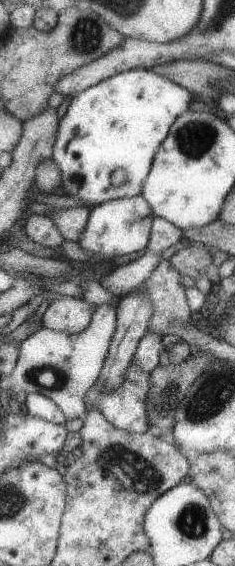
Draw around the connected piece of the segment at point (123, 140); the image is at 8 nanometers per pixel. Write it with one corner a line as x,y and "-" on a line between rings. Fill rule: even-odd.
129,69
128,71
120,72
112,77
105,78
97,84
86,88
83,92
74,95
67,112
65,112
65,116
61,118
61,122
58,124
57,140
55,141
55,144
53,144
52,159
55,164
57,164
59,174
61,174
61,184
59,184
61,192
64,192
65,196
77,198
77,200
83,204
83,207
90,209
103,202
110,201
111,199
121,199
123,197
131,198
133,196
141,195
143,183
145,177
149,174
155,152
157,152
157,149
161,146
161,142
163,142
165,137
169,134
169,127
171,124
177,120
177,116
181,116
183,112
190,110
190,104
193,103
194,100
197,100
197,96
194,96
189,90
187,90
187,88
185,88
185,86
179,86
179,84
167,80
165,76
159,76
159,74
155,74
155,72
151,72
151,70
148,69
-
115,170
123,170
123,172
125,172
125,180
123,180
119,186
115,186
115,184
111,182
111,176
113,176

